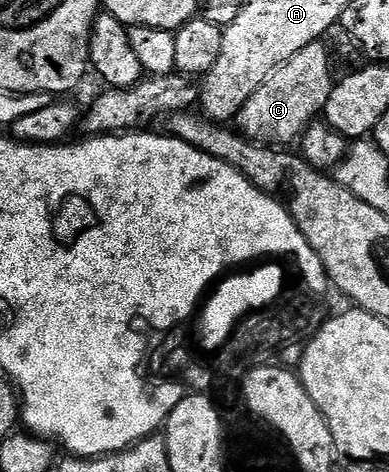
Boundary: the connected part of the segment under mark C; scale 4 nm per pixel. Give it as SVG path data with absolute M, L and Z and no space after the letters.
M324 40L313 41L307 47L303 47L303 51L295 51L295 55L291 55L291 59L287 59L287 63L278 67L261 84L259 91L255 91L255 95L251 95L251 99L247 99L247 103L241 108L235 121L236 124L241 124L239 126L240 132L248 137L250 141L254 143L272 143L277 147L288 146L288 141L296 142L304 133L305 128L324 110L335 84L333 61L329 58L329 49L325 44Z

